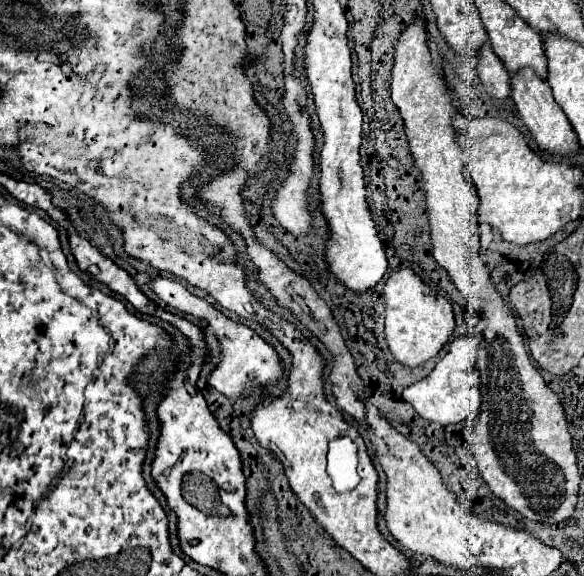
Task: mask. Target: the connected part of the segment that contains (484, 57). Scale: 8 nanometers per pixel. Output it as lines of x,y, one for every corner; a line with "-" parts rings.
487,42
485,46
481,46
479,54
477,54
477,70
479,70
479,78
483,82
483,86
487,88
489,96
497,98
497,100
505,100
509,98
509,72
505,70
503,62
497,58
497,54
493,52
491,44

